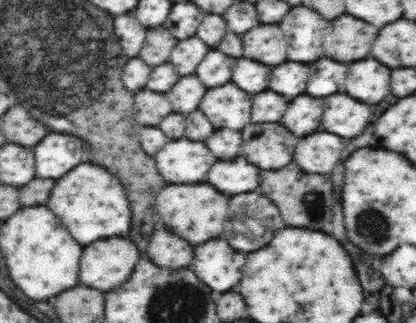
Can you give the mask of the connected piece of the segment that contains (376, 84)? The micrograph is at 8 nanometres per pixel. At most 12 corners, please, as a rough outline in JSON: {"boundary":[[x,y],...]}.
{"boundary":[[377,60],[349,64],[345,92],[365,104],[389,94],[389,68]]}

